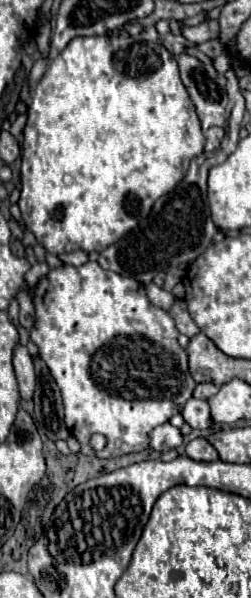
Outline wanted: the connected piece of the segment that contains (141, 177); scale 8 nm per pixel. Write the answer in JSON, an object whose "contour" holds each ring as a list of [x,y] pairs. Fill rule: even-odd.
{"contour":[[[105,35],[105,37],[75,37],[47,67],[43,79],[37,83],[31,105],[27,111],[27,125],[23,129],[23,163],[21,163],[21,199],[19,209],[25,225],[31,229],[31,233],[37,237],[37,241],[43,241],[43,247],[47,253],[61,255],[71,253],[77,249],[83,249],[87,253],[101,251],[115,241],[119,241],[127,231],[131,231],[139,217],[147,217],[153,203],[169,193],[181,177],[185,177],[189,169],[189,161],[203,153],[205,137],[201,131],[201,123],[197,119],[197,113],[193,109],[193,103],[189,101],[189,93],[183,87],[179,79],[179,69],[175,57],[159,43],[149,43],[141,39],[133,39],[129,35]]]}

